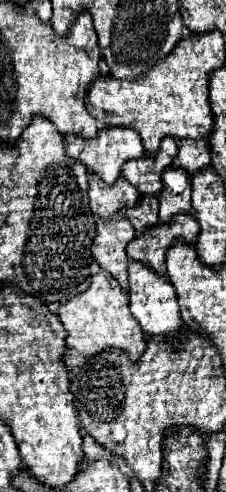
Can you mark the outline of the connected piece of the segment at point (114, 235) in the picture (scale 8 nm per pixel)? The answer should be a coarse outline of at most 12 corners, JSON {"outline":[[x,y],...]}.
{"outline":[[123,214],[97,222],[91,252],[99,266],[127,284],[125,248],[135,230]]}

